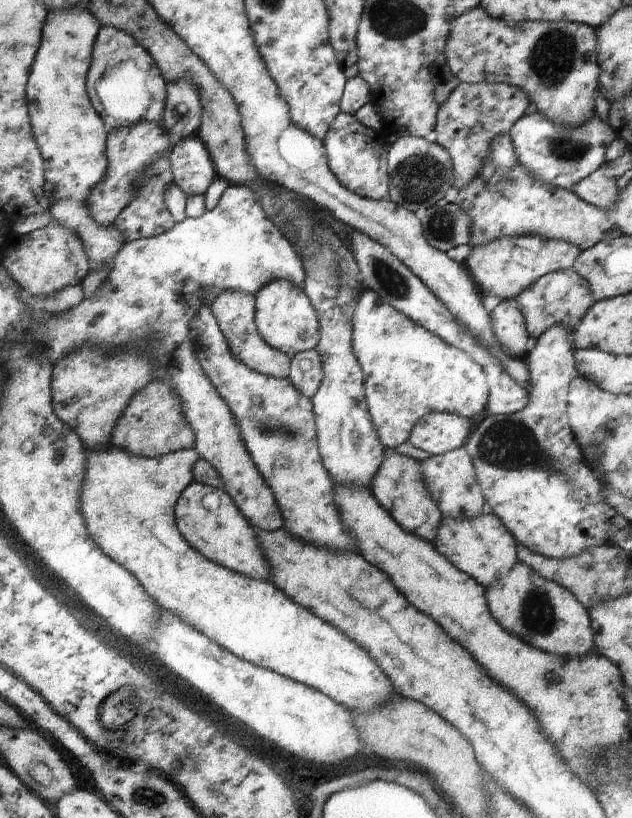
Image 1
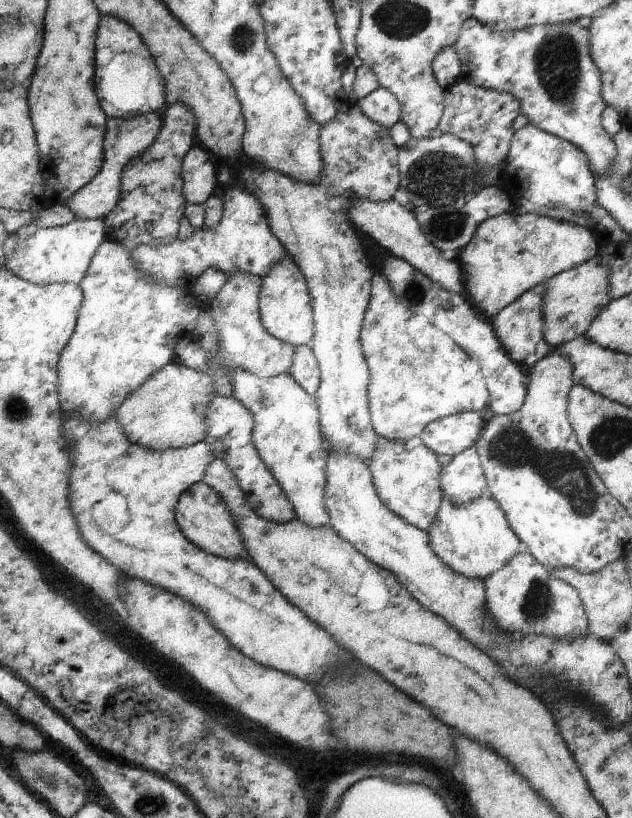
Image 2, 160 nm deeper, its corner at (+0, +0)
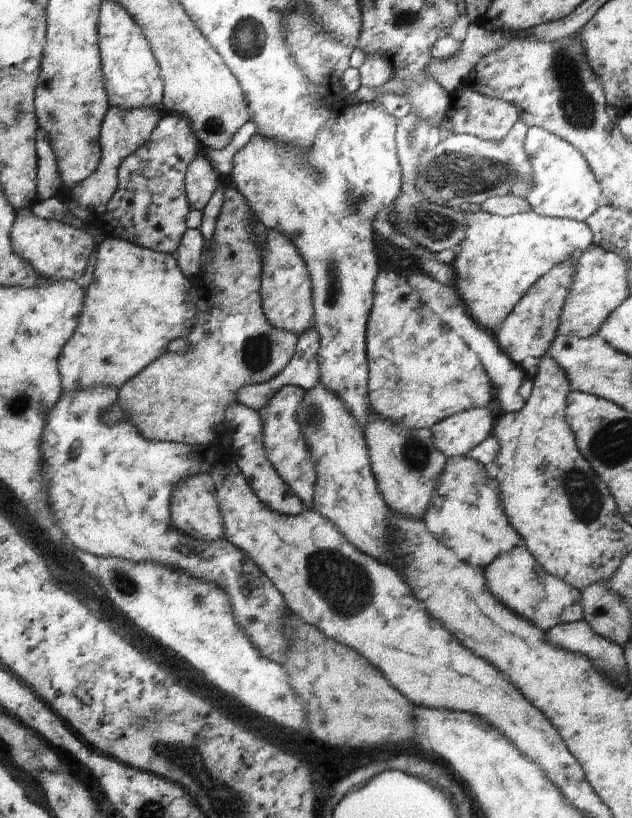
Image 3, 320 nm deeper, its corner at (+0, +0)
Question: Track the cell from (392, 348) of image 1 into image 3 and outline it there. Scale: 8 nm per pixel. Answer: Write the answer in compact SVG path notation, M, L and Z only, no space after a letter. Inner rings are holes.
M389 269L376 274L364 339L368 366L368 406L382 419L406 429L429 429L448 416L485 407L493 400L493 386L477 355L435 313L420 303L404 276Z

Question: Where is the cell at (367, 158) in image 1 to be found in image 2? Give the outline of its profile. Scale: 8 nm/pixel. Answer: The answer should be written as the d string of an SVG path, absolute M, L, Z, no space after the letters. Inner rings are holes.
M348 102L335 113L333 120L319 128L318 143L324 165L315 183L302 183L271 169L253 168L248 165L239 170L239 182L259 201L267 226L301 271L310 296L312 335L307 344L319 369L320 381L314 397L319 430L325 440L327 453L341 451L360 458L364 465L367 465L375 450L377 438L370 425L366 395L368 366L363 358L359 335L370 295L370 278L374 274L365 256L362 236L350 221L346 210L355 198L368 201L391 199L393 192L399 188L397 147L393 144L388 130L369 120L356 102Z

